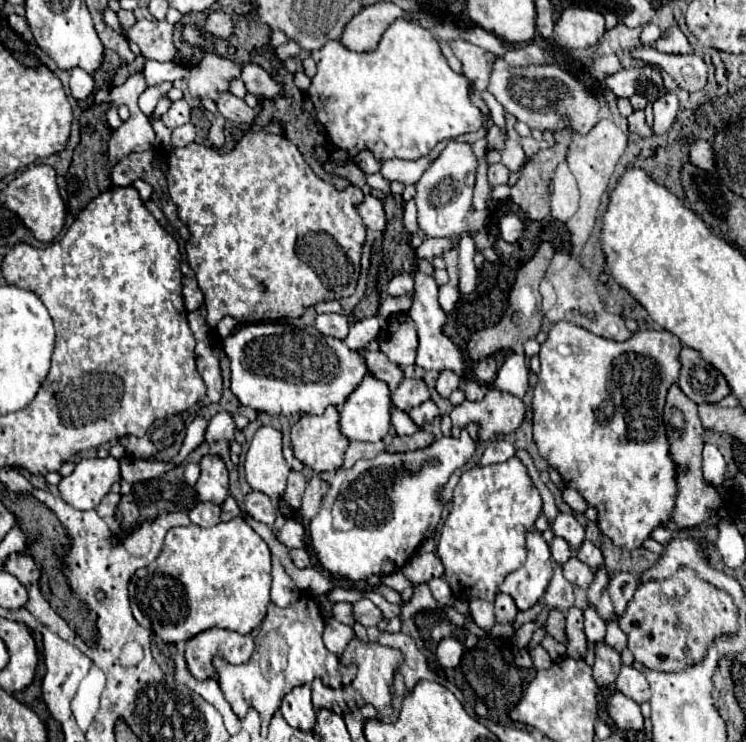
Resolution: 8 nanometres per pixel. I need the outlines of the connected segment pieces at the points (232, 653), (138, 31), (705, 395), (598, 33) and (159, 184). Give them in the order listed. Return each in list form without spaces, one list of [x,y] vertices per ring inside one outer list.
[[[212,628],[206,630],[204,634],[198,634],[196,638],[190,638],[186,642],[186,654],[184,654],[188,670],[196,678],[204,680],[214,676],[214,666],[212,666],[214,656],[220,656],[230,664],[244,664],[254,650],[256,634],[258,632],[242,636],[236,632]]]
[[[138,20],[132,28],[126,28],[128,40],[136,42],[142,56],[156,62],[172,62],[176,48],[172,44],[172,26],[160,20]]]
[[[682,348],[680,362],[682,362],[682,370],[680,370],[678,386],[694,404],[716,404],[730,394],[730,386],[726,378],[714,366],[712,366],[712,380],[706,378],[706,360],[702,360],[698,350]]]
[[[568,8],[554,26],[556,40],[566,48],[590,50],[604,34],[604,16],[590,8]]]
[[[150,148],[146,152],[140,152],[140,154],[128,154],[126,158],[122,158],[114,170],[112,170],[112,184],[114,186],[130,186],[134,180],[142,178],[144,182],[148,182],[156,194],[158,194],[158,200],[160,200],[160,206],[168,218],[168,222],[172,224],[172,228],[184,238],[188,240],[188,228],[180,222],[178,214],[176,214],[176,206],[172,204],[172,200],[168,198],[168,186],[166,186],[166,178],[164,178],[164,172],[154,166],[152,162],[156,160],[156,150]]]

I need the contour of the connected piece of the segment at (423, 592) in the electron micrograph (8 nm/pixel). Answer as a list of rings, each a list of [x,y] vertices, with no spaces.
[[[418,584],[418,586],[414,586],[414,598],[401,606],[401,620],[412,617],[424,608],[444,608],[444,606],[434,600],[434,596],[428,590],[428,584]]]

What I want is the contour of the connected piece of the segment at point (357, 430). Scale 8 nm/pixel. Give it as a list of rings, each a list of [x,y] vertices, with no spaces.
[[[366,372],[366,376],[360,380],[360,384],[354,388],[354,392],[346,398],[344,406],[340,408],[340,428],[342,434],[348,440],[360,440],[360,442],[378,442],[382,440],[390,430],[390,390],[388,384],[374,374]]]

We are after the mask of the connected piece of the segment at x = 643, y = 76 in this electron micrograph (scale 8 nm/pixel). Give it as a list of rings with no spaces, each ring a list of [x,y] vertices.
[[[652,64],[622,68],[620,72],[608,76],[606,84],[618,98],[630,98],[632,94],[642,94],[644,98],[648,98],[648,102],[654,102],[658,96],[666,94],[660,68]]]

